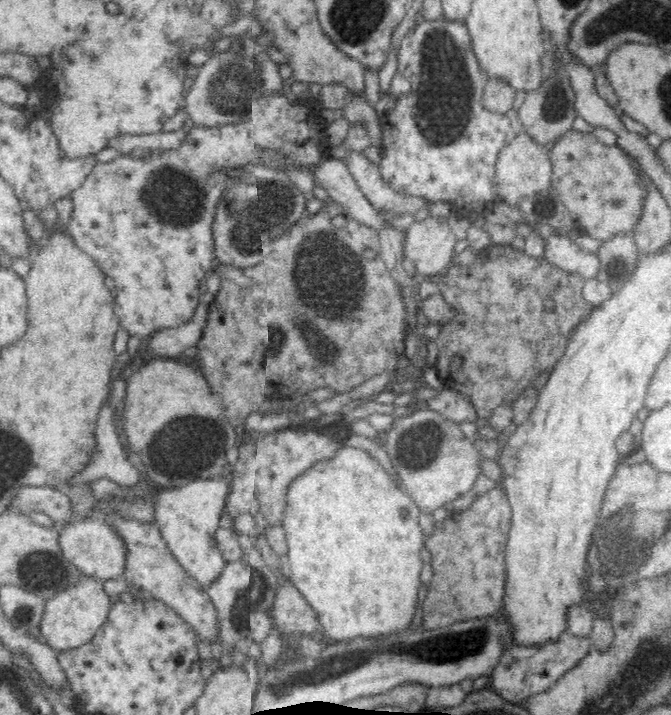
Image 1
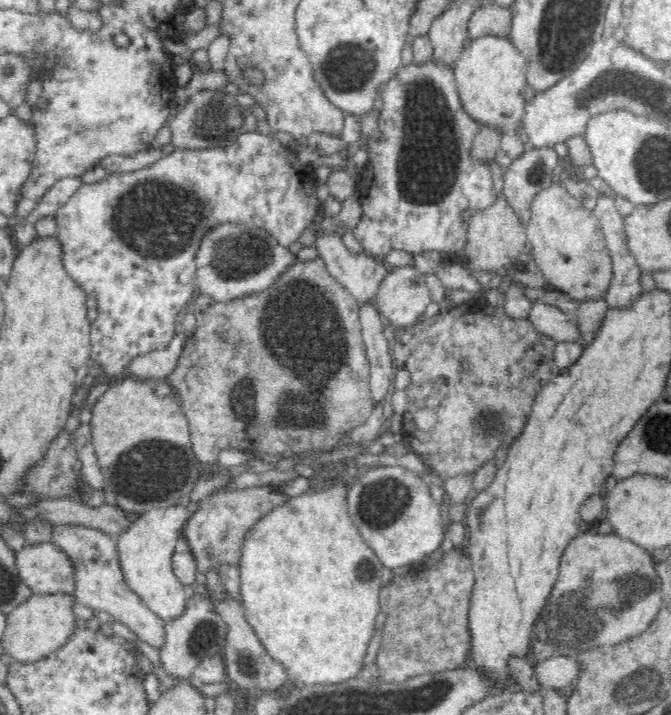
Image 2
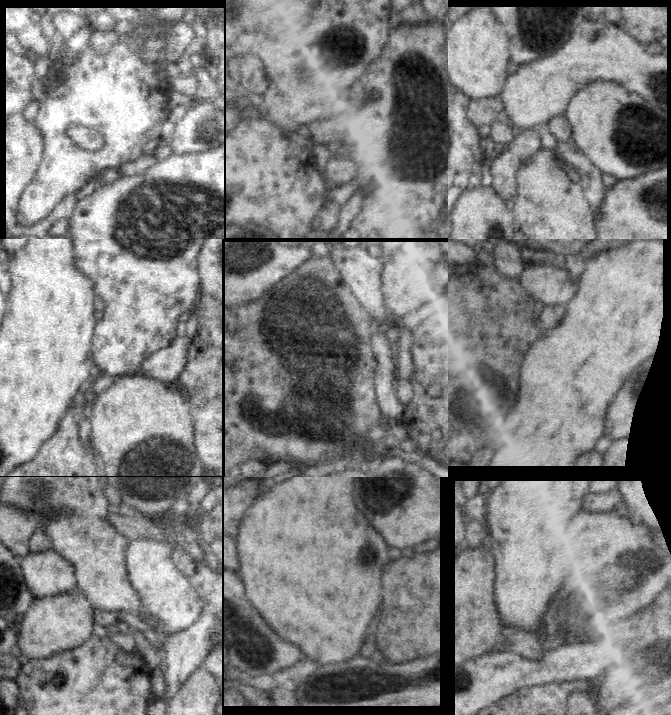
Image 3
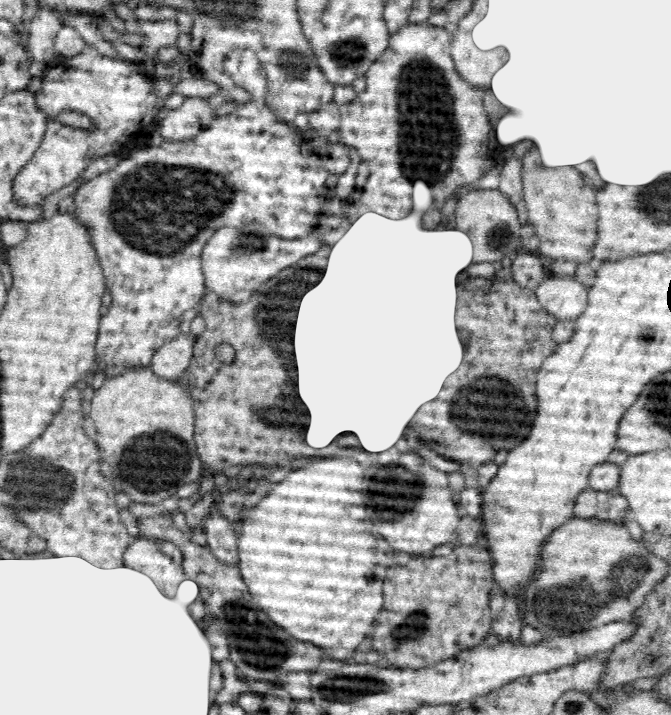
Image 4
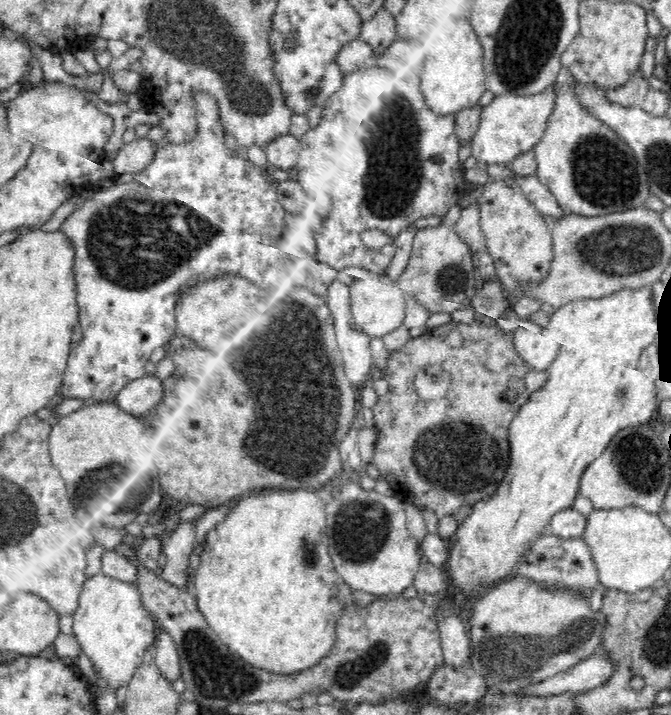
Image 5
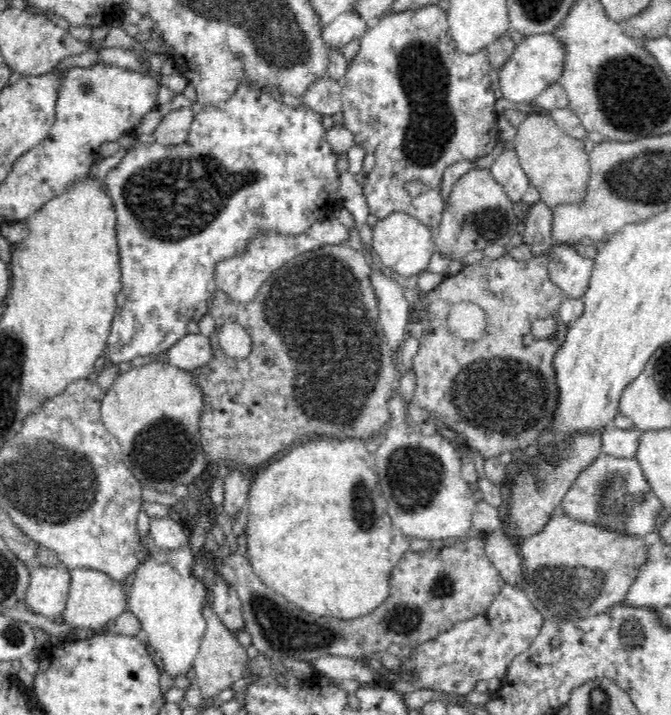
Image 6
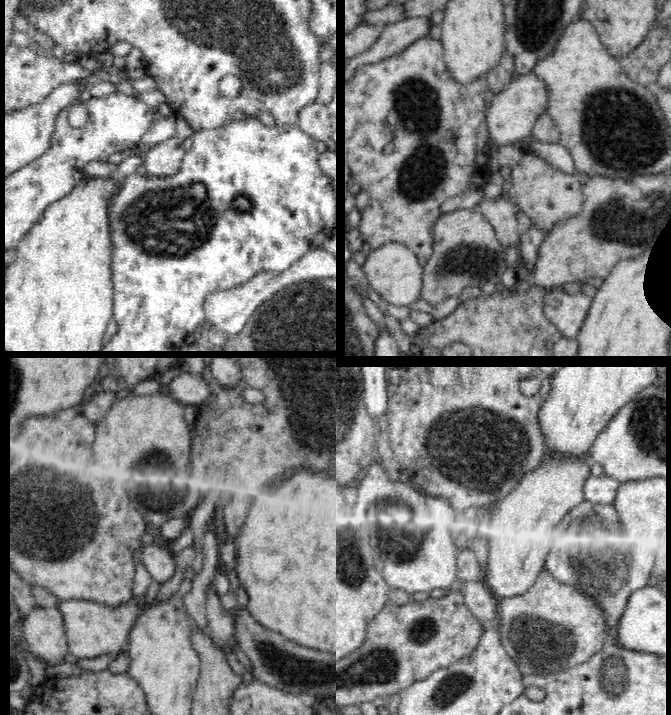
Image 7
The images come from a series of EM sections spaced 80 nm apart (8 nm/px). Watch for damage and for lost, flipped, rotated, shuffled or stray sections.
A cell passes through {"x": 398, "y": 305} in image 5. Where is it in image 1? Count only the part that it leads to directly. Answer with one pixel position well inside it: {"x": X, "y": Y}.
{"x": 430, "y": 245}

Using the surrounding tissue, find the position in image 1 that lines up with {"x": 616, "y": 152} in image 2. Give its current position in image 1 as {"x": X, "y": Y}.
{"x": 635, "y": 83}

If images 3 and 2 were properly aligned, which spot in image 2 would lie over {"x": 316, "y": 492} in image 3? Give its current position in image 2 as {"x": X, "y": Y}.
{"x": 316, "y": 508}

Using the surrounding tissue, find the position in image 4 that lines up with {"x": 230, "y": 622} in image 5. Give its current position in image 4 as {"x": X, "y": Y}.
{"x": 275, "y": 590}

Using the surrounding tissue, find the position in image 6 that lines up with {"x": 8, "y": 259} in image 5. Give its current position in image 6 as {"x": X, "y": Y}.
{"x": 38, "y": 230}

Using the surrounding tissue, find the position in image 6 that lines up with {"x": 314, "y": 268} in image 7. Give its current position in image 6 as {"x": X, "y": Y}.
{"x": 328, "y": 237}

